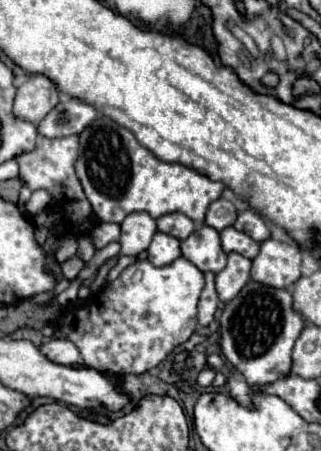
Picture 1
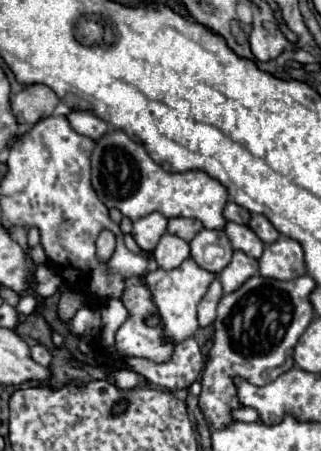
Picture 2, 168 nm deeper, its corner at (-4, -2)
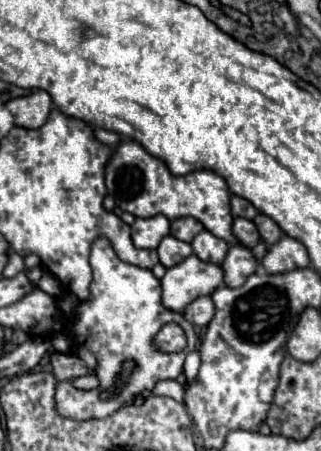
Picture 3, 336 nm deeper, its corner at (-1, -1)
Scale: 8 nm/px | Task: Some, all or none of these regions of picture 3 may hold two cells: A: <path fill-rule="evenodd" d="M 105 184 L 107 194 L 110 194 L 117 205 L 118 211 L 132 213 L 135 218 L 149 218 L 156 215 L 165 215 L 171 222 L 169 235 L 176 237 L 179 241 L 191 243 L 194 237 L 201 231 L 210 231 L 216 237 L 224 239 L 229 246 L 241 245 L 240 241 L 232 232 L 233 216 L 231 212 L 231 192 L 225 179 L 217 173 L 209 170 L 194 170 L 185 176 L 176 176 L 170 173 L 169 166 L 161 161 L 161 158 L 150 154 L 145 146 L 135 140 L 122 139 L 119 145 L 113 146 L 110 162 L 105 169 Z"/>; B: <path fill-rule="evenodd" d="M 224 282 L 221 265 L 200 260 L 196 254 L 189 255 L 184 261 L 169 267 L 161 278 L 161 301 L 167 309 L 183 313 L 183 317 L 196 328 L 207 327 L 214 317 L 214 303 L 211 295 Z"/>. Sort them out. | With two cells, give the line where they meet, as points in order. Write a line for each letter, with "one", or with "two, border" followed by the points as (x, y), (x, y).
A: two, border (171, 222), (179, 216), (193, 216), (205, 229)
B: two, border (210, 296), (197, 296), (183, 310), (183, 314)

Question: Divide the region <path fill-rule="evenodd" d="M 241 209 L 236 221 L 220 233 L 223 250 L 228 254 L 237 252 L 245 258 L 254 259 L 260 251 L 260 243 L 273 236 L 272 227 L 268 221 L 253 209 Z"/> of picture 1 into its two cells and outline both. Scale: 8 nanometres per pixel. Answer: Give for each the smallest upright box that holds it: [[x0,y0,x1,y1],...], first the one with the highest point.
[[232,207,274,243],[220,225,260,259]]

